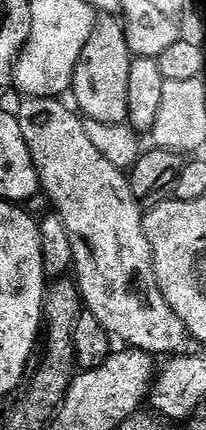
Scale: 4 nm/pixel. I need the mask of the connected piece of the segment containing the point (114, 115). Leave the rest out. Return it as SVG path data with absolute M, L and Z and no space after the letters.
M113 16L102 17L94 25L73 73L71 98L77 101L76 109L85 118L99 120L99 124L122 124L128 119L127 84L133 60L122 23Z

